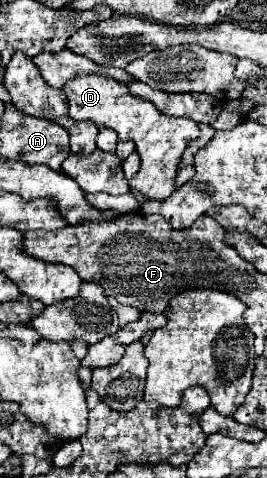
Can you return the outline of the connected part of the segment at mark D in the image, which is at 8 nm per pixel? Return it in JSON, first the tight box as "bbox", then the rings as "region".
{"bbox":[63,74,199,200],"region":[[[81,74],[63,86],[69,118],[91,120],[97,126],[107,126],[119,134],[119,140],[131,138],[141,156],[141,168],[137,176],[129,180],[131,190],[145,198],[165,200],[175,192],[175,176],[181,164],[181,154],[191,140],[199,138],[199,124],[189,118],[169,118],[161,114],[151,102],[135,98],[127,92],[127,84],[113,78],[103,78],[103,74]]]}

